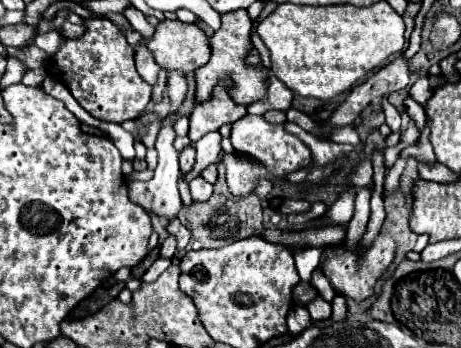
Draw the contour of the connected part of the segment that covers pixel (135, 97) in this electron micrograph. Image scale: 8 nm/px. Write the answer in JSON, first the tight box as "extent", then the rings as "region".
{"extent":[50,16,152,122],"region":[[[96,16],[96,18],[88,18],[84,20],[84,34],[78,38],[64,38],[60,48],[56,50],[56,54],[50,60],[52,66],[52,74],[58,74],[54,78],[58,78],[60,82],[64,82],[70,90],[70,94],[76,98],[76,102],[94,118],[104,120],[104,122],[124,122],[124,120],[132,120],[136,118],[146,104],[150,102],[150,92],[152,86],[142,80],[142,76],[136,72],[134,68],[134,48],[126,42],[126,38],[122,36],[122,32],[116,28],[114,22],[110,22],[106,16]]]}

